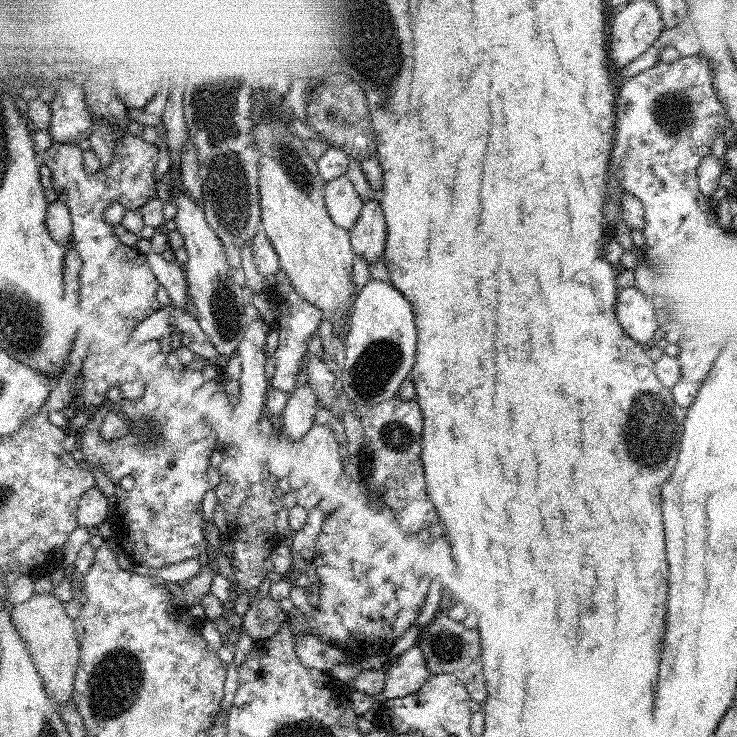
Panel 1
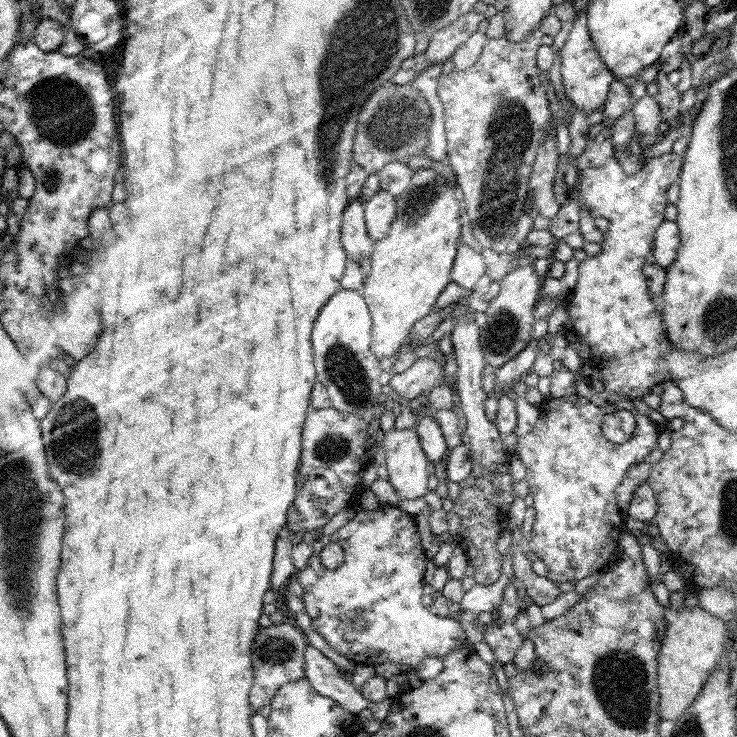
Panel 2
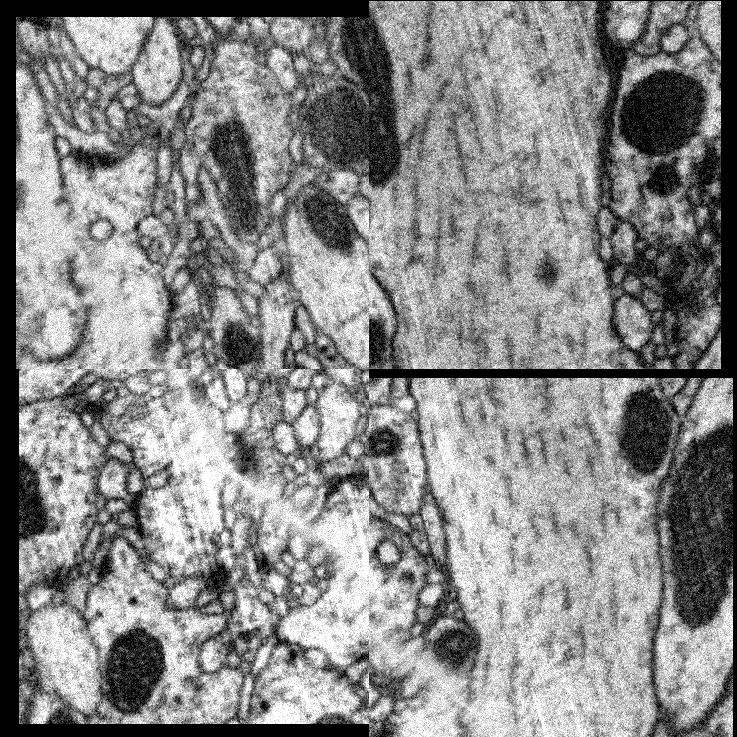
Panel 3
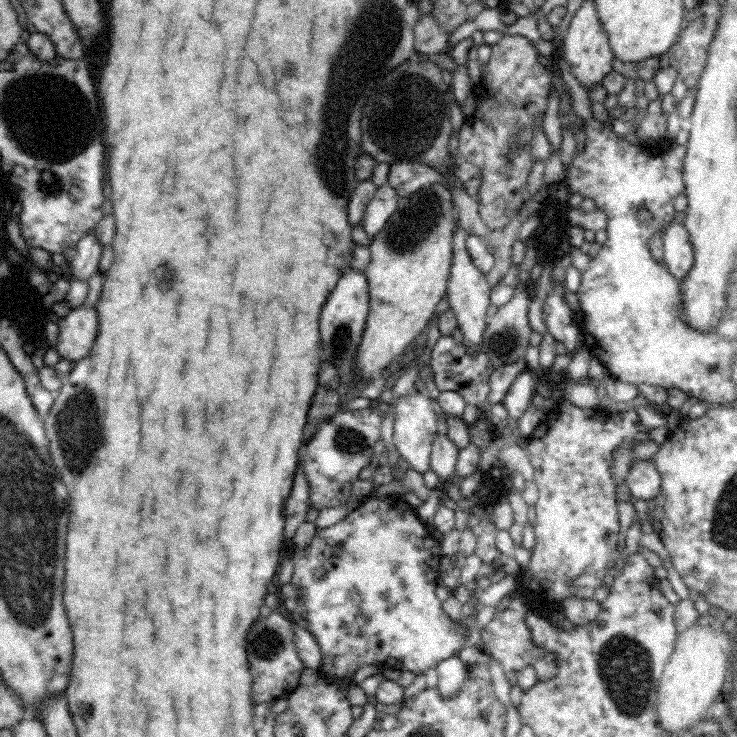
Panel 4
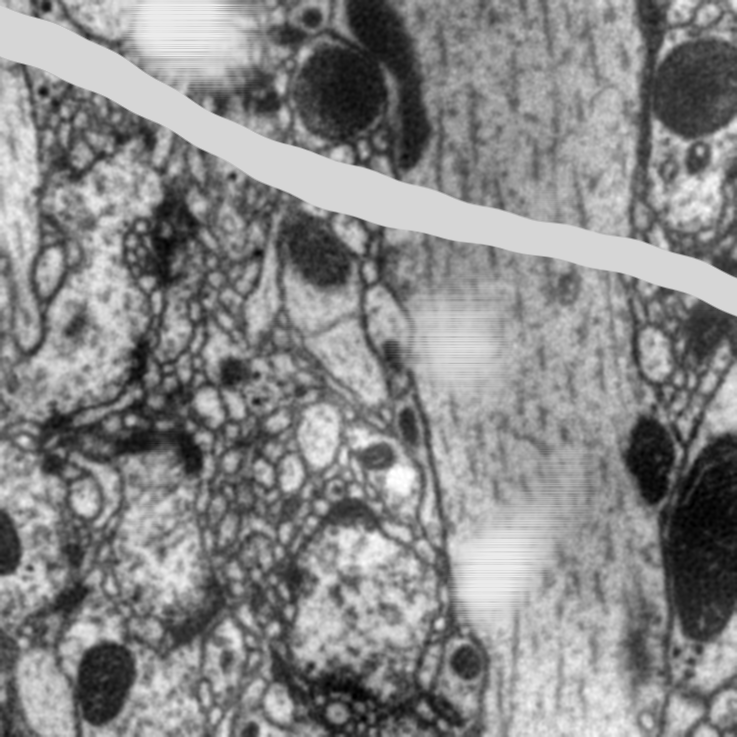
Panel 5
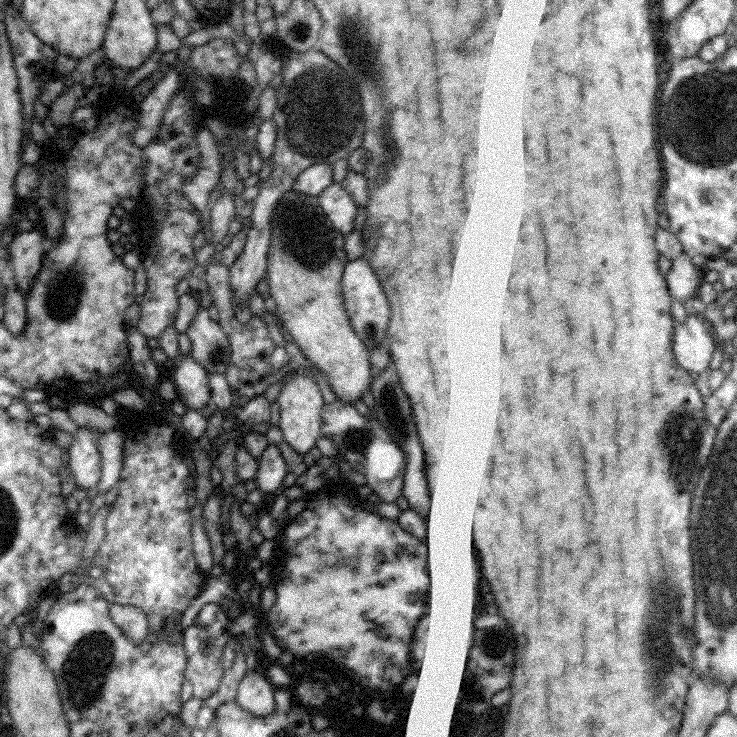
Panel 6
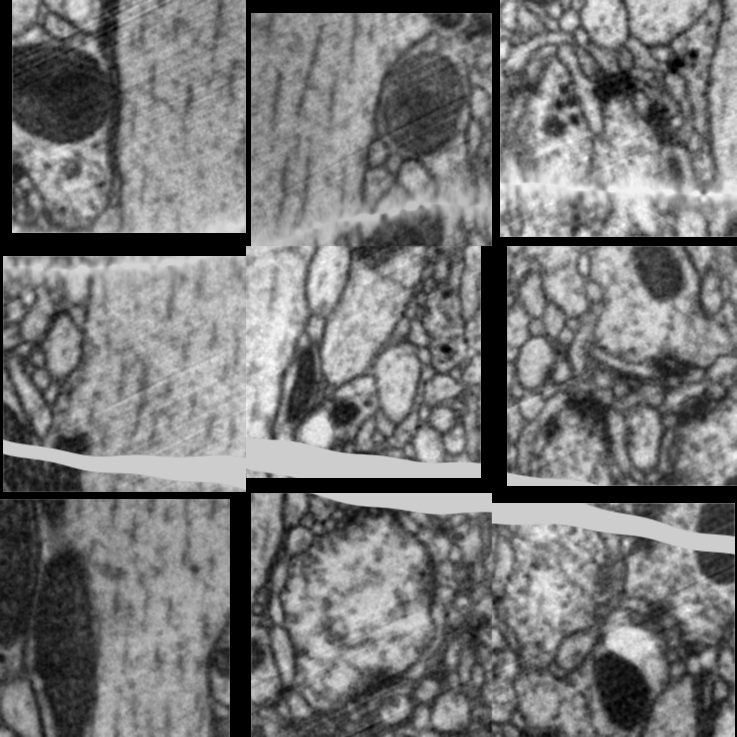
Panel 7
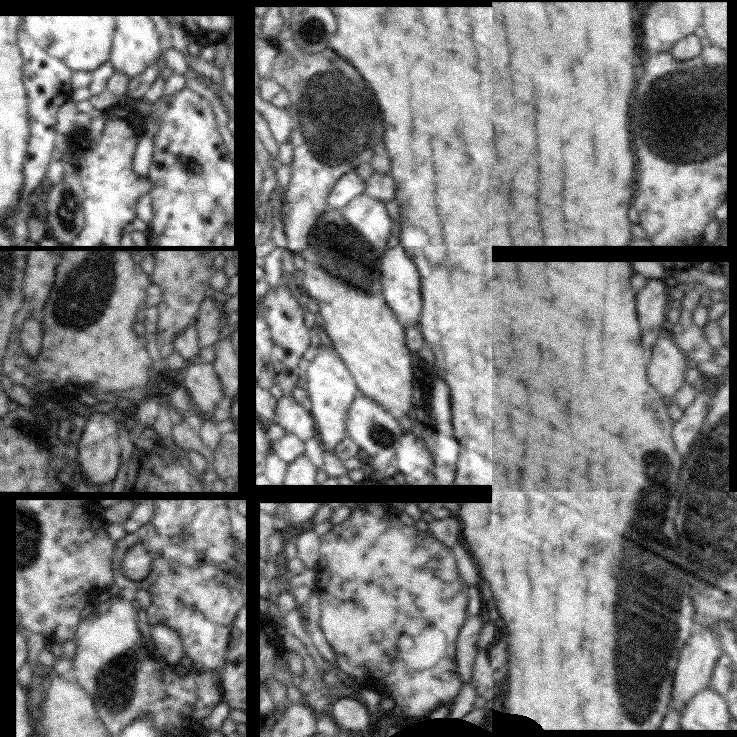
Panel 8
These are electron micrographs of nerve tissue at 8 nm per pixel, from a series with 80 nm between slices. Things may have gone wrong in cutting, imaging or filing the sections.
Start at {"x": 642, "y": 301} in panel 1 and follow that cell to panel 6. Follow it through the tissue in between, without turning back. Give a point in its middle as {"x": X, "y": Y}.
{"x": 694, "y": 348}

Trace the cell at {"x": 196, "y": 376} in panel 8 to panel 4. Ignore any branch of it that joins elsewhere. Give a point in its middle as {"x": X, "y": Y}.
{"x": 519, "y": 395}

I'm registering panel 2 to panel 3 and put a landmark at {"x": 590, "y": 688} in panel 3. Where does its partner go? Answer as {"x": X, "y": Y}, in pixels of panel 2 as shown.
{"x": 130, "y": 693}

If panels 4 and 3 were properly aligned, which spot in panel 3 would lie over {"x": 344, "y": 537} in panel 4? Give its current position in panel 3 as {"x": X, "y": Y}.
{"x": 382, "y": 540}

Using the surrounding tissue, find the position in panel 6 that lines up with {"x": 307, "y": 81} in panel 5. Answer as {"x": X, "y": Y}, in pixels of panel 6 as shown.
{"x": 295, "y": 97}

